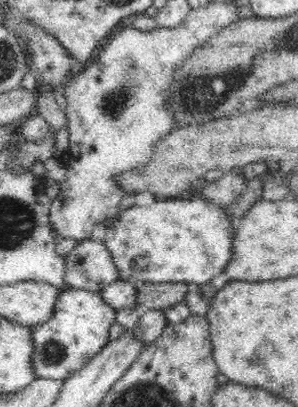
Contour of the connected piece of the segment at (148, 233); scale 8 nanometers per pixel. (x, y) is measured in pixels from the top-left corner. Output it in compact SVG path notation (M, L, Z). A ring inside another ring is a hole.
M199 193L191 199L177 197L172 200L157 201L149 206L135 205L119 211L116 220L107 227L103 242L111 252L111 258L119 272L119 279L123 281L134 277L143 282L183 282L190 286L198 286L221 275L231 261L235 226L227 214L223 206L208 203ZM137 257L149 257L150 263L147 269L140 271L135 269L134 261Z

